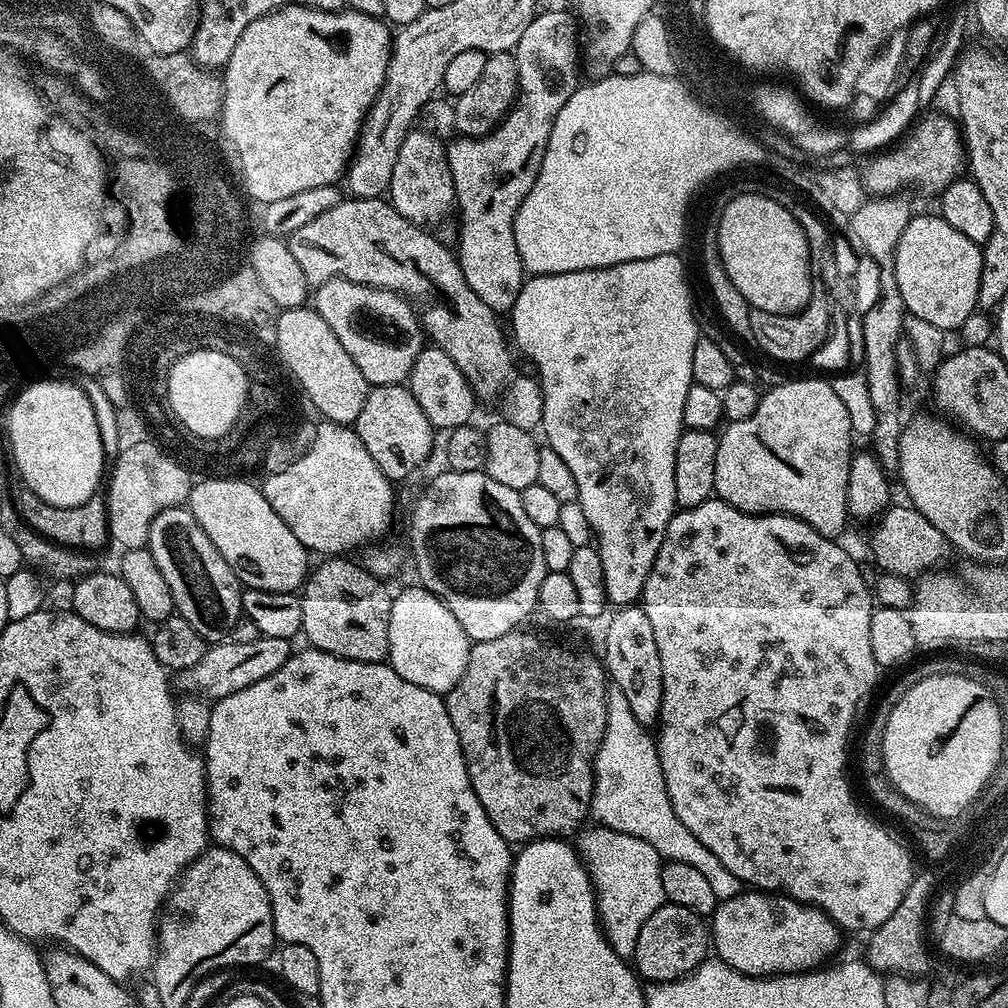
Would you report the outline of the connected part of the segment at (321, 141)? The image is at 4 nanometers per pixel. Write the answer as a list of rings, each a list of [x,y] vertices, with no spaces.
[[[290,2],[284,8],[250,22],[250,26],[242,30],[242,38],[238,38],[238,46],[234,46],[234,54],[230,54],[227,64],[222,69],[223,100],[220,103],[218,124],[219,122],[221,124],[219,127],[222,129],[223,139],[228,139],[229,146],[236,151],[236,160],[240,163],[240,176],[244,179],[245,197],[248,195],[250,199],[257,200],[258,205],[265,206],[277,202],[280,198],[287,198],[290,194],[301,193],[318,186],[335,185],[345,175],[349,160],[357,149],[357,137],[364,120],[386,78],[393,37],[389,25],[381,17],[351,10],[323,12],[313,8],[303,8],[299,2]]]

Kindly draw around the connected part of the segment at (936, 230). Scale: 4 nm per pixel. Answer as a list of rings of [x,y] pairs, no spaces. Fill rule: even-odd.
[[[939,214],[932,216],[913,215],[912,220],[902,230],[902,238],[898,238],[896,251],[896,277],[898,290],[902,290],[902,302],[911,315],[943,330],[958,330],[966,322],[966,318],[977,311],[978,286],[982,278],[982,262],[984,254],[981,245],[970,242],[966,234],[958,234],[950,222],[946,222]]]

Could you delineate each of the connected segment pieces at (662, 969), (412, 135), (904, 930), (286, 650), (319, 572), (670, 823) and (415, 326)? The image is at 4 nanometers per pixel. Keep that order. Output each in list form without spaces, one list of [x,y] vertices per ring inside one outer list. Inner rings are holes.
[[[665,902],[650,914],[650,918],[646,918],[630,960],[641,981],[661,984],[688,975],[704,963],[709,952],[710,932],[705,921],[698,914],[686,910],[686,906]]]
[[[420,126],[413,127],[398,149],[397,162],[386,192],[402,218],[421,226],[442,223],[444,215],[453,211],[456,202],[445,141],[440,141],[434,133]]]
[[[917,871],[912,877],[912,885],[906,890],[898,910],[882,922],[882,926],[871,933],[866,962],[881,974],[903,974],[909,978],[920,978],[928,968],[928,948],[924,945],[924,919],[928,916],[928,903],[936,880],[928,872]]]
[[[260,635],[254,642],[234,642],[229,638],[209,646],[198,666],[175,673],[174,684],[181,693],[195,694],[215,702],[230,694],[238,694],[238,690],[246,690],[246,686],[254,686],[254,682],[262,682],[262,678],[270,678],[274,670],[282,670],[282,666],[286,666],[293,651],[293,641],[286,638]]]
[[[324,558],[321,564],[309,571],[299,593],[302,602],[302,636],[308,639],[311,647],[338,658],[357,660],[367,664],[378,664],[387,661],[388,635],[390,634],[390,606],[393,593],[383,579],[370,574],[363,563],[352,561],[352,558]]]
[[[609,683],[606,698],[606,730],[592,765],[596,777],[590,816],[599,827],[609,828],[618,834],[634,834],[634,838],[650,842],[650,846],[658,850],[661,861],[673,860],[686,862],[686,866],[694,866],[694,870],[699,870],[710,881],[717,901],[729,900],[740,895],[740,879],[730,874],[730,870],[726,870],[726,866],[722,866],[722,862],[718,862],[718,858],[714,858],[714,854],[710,854],[710,850],[706,850],[706,846],[702,846],[702,842],[698,842],[698,838],[694,838],[694,834],[686,830],[685,824],[678,819],[678,814],[674,814],[674,806],[670,806],[670,794],[666,794],[666,778],[662,778],[662,762],[658,758],[653,733],[642,722],[638,722],[638,718],[634,718],[630,702],[626,702],[626,694],[622,694],[622,690],[618,690],[618,686],[613,683]]]
[[[331,280],[314,292],[316,313],[334,330],[334,338],[342,342],[346,354],[354,358],[354,366],[362,370],[369,386],[404,384],[420,351],[426,346],[426,333],[417,309],[396,292],[371,288],[349,280]]]

